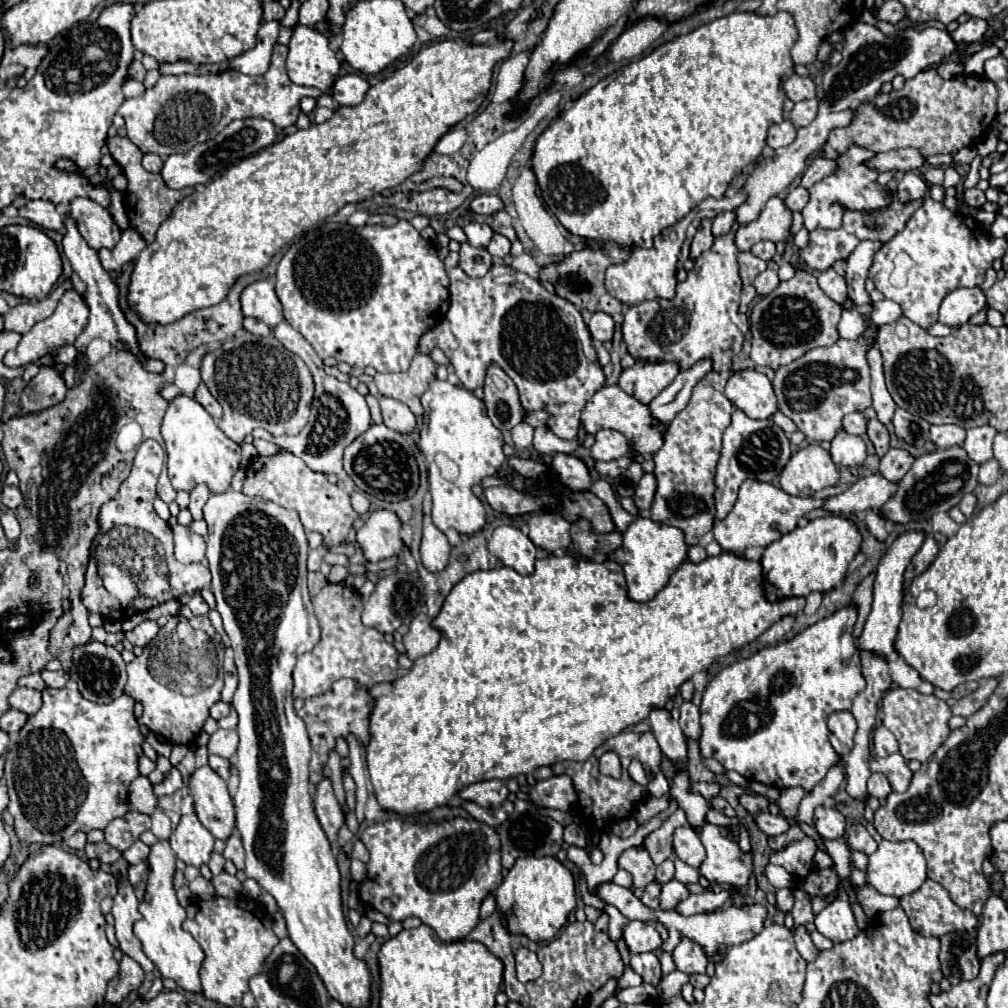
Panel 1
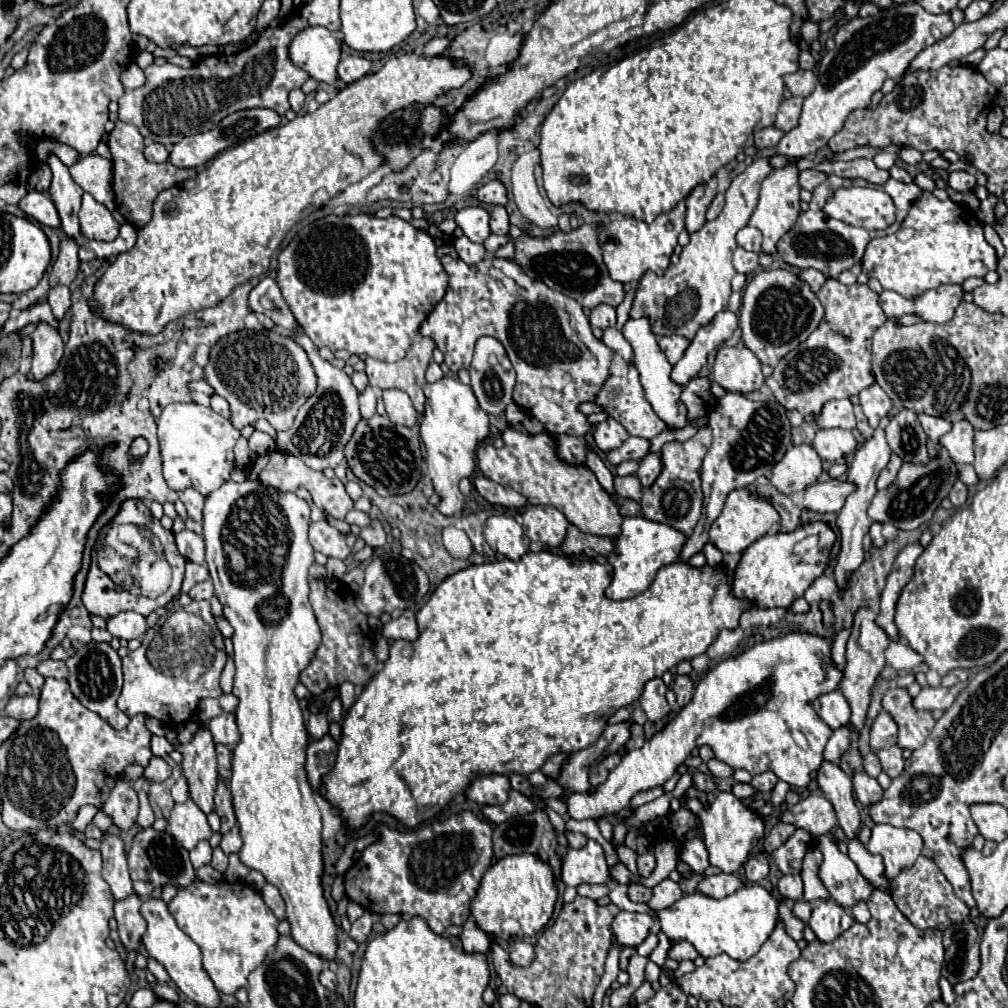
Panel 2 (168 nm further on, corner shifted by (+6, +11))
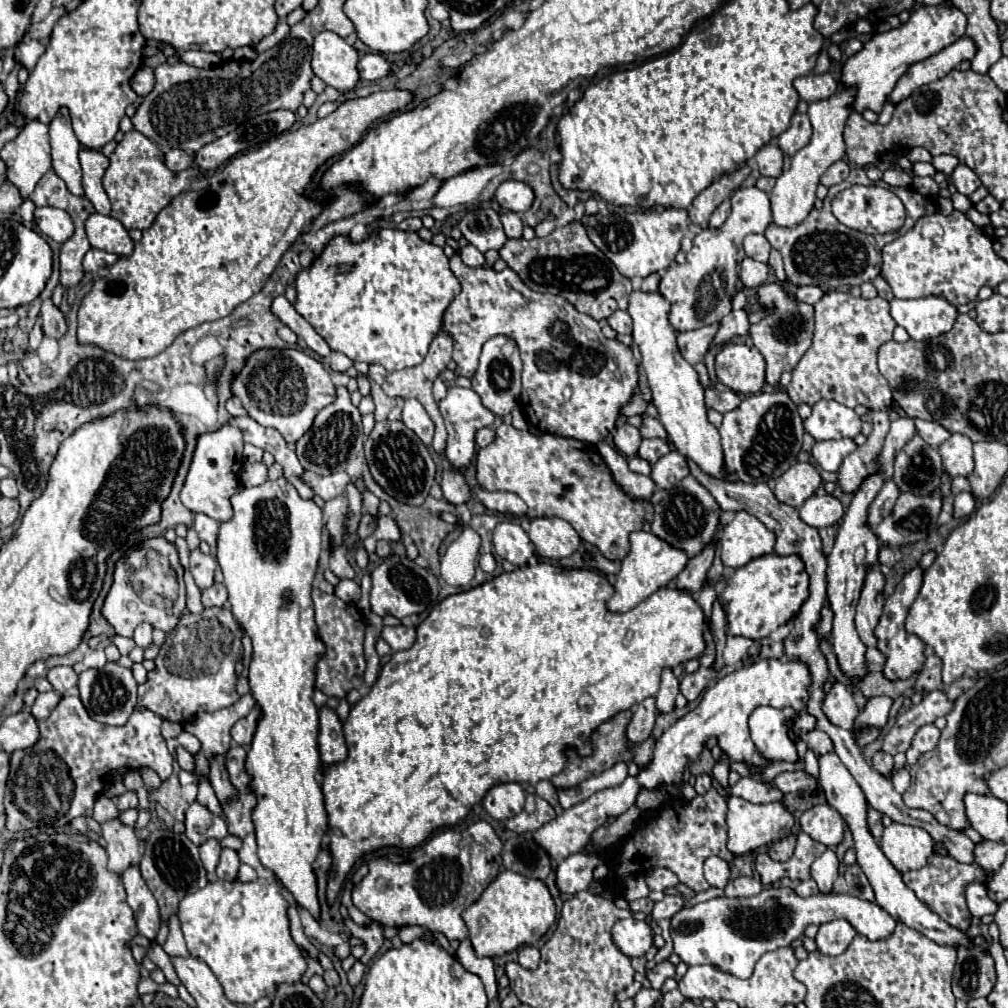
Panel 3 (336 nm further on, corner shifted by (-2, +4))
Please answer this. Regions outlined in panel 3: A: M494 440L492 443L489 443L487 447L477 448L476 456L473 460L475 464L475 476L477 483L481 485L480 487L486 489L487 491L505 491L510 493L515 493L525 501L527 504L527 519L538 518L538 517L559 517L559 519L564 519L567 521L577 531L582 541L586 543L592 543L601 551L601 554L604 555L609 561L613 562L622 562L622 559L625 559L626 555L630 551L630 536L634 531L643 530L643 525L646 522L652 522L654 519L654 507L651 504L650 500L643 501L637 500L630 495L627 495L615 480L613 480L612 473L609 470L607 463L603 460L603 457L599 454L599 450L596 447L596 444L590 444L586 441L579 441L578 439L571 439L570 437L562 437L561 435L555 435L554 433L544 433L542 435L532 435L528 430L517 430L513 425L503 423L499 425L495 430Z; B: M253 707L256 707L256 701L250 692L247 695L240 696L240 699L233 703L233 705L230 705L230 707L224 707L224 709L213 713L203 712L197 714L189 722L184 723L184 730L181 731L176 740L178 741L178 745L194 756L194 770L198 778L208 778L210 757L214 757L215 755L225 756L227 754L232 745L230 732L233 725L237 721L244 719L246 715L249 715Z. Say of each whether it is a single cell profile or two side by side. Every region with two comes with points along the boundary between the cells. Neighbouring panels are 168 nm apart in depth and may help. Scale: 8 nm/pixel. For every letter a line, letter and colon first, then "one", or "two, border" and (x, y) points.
A: one
B: two, border (184, 730), (190, 732), (200, 743), (200, 749), (193, 755)

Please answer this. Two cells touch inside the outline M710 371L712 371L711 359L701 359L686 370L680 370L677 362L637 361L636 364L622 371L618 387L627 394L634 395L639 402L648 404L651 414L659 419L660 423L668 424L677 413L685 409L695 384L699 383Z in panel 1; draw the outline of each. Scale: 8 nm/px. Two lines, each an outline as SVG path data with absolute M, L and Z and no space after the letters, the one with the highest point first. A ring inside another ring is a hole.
M712 360L701 361L680 370L677 377L649 403L651 414L659 419L660 423L668 424L675 418L677 413L685 409L691 398L695 384L699 383L707 373L712 371Z
M644 362L622 371L618 387L634 395L639 402L649 404L677 377L680 365L677 362Z

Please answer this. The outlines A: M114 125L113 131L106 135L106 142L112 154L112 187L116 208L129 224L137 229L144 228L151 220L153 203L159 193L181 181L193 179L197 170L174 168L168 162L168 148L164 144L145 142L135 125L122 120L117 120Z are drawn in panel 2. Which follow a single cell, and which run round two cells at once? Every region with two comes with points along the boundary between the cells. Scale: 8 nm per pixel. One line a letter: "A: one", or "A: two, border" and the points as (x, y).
A: two, border (146, 142), (143, 155), (147, 159), (156, 162), (167, 161)

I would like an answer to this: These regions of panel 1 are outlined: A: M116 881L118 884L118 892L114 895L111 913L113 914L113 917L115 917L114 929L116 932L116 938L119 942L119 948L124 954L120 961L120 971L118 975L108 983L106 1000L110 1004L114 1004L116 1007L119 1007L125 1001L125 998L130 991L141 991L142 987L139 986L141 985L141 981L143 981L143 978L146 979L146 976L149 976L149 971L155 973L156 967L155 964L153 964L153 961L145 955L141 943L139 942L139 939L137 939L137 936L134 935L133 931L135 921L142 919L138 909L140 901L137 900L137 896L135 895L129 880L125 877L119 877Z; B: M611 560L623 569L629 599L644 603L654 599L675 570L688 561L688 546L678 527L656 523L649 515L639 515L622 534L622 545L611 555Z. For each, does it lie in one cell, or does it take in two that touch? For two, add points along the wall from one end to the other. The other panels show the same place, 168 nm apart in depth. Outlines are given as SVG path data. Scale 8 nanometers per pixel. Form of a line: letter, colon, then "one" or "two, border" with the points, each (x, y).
A: two, border (124, 954), (129, 955), (139, 965), (145, 976)
B: one

